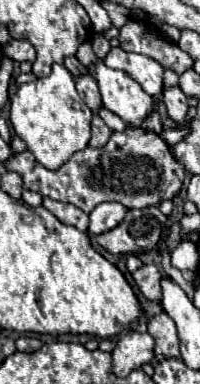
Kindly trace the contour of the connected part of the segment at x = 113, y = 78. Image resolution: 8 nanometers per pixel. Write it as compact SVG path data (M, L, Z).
M97 34L91 44L97 54L95 80L103 96L103 108L117 114L129 128L141 128L141 124L151 116L155 100L131 76L103 64L103 56L111 49L109 40L103 34Z

